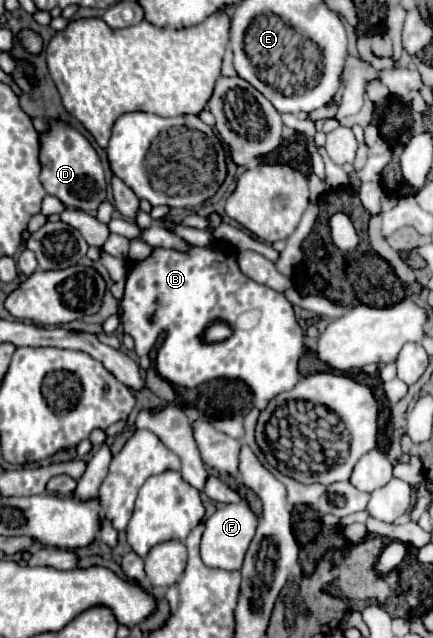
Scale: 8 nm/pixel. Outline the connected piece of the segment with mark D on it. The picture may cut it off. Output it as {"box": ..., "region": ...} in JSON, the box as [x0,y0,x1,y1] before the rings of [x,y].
{"box":[39,121,107,213],"region":[[[63,121],[55,125],[49,123],[49,131],[39,135],[41,143],[41,183],[49,195],[55,195],[67,207],[81,209],[85,213],[95,213],[97,207],[105,201],[107,195],[107,181],[101,167],[101,161],[91,147],[91,143],[69,127]]]}

